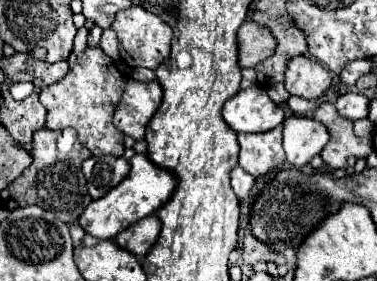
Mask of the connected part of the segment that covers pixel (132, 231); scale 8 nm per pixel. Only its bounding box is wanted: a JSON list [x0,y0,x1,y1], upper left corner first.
[114,214,158,256]

